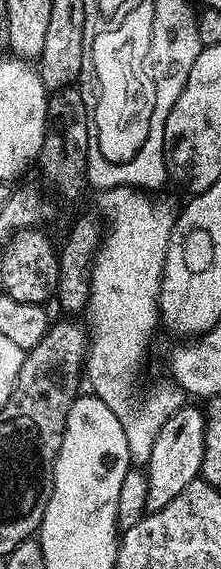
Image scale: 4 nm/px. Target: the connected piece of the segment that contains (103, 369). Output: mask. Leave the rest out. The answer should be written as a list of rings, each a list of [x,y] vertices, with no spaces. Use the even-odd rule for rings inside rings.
[[[117,186],[117,187],[109,187],[104,188],[98,195],[99,197],[99,207],[98,210],[101,212],[102,218],[105,220],[106,223],[106,231],[103,236],[103,242],[99,244],[99,252],[95,254],[95,261],[91,265],[91,296],[89,297],[89,301],[87,302],[87,309],[85,312],[86,318],[91,318],[91,323],[89,322],[89,342],[87,345],[87,362],[85,364],[85,379],[86,382],[89,384],[91,382],[90,390],[93,392],[93,394],[99,398],[101,401],[105,401],[105,405],[109,405],[109,409],[113,409],[113,413],[117,413],[117,417],[121,421],[121,425],[125,429],[125,445],[129,445],[129,457],[131,458],[132,464],[135,465],[146,465],[149,461],[149,453],[153,453],[153,444],[157,441],[157,433],[161,433],[161,425],[165,425],[165,421],[169,421],[169,417],[173,417],[173,413],[177,413],[177,409],[181,409],[185,405],[185,392],[182,387],[179,386],[178,383],[174,381],[166,381],[167,383],[159,383],[156,385],[156,387],[151,387],[147,391],[147,396],[144,397],[143,400],[140,401],[140,403],[135,403],[135,378],[139,375],[139,370],[143,367],[143,358],[147,355],[147,350],[151,347],[151,338],[155,335],[155,326],[160,326],[161,320],[159,317],[159,290],[161,289],[161,281],[163,280],[163,266],[165,265],[165,253],[169,249],[169,237],[171,236],[171,230],[175,227],[175,217],[177,214],[176,208],[171,208],[171,203],[167,199],[158,199],[157,196],[151,195],[155,193],[148,193],[144,190],[141,190],[140,188],[134,188],[134,187],[127,187],[127,186]]]

